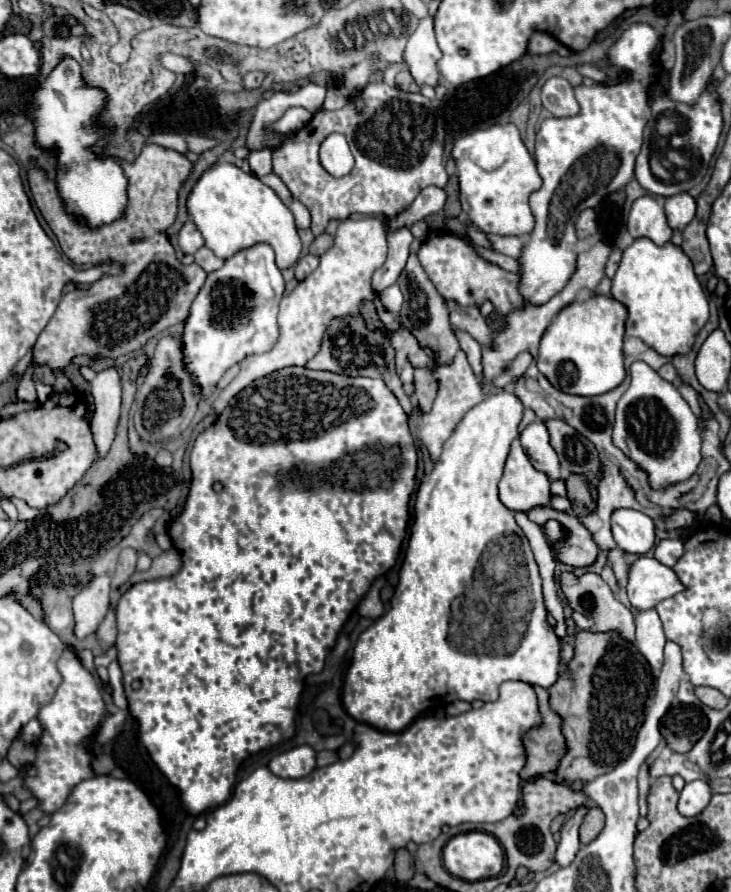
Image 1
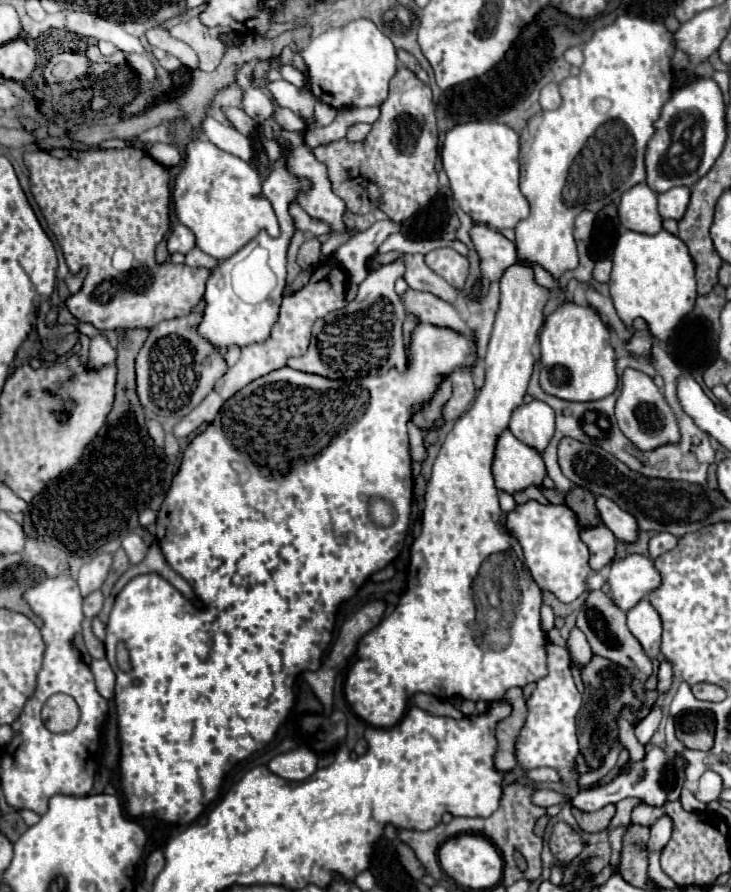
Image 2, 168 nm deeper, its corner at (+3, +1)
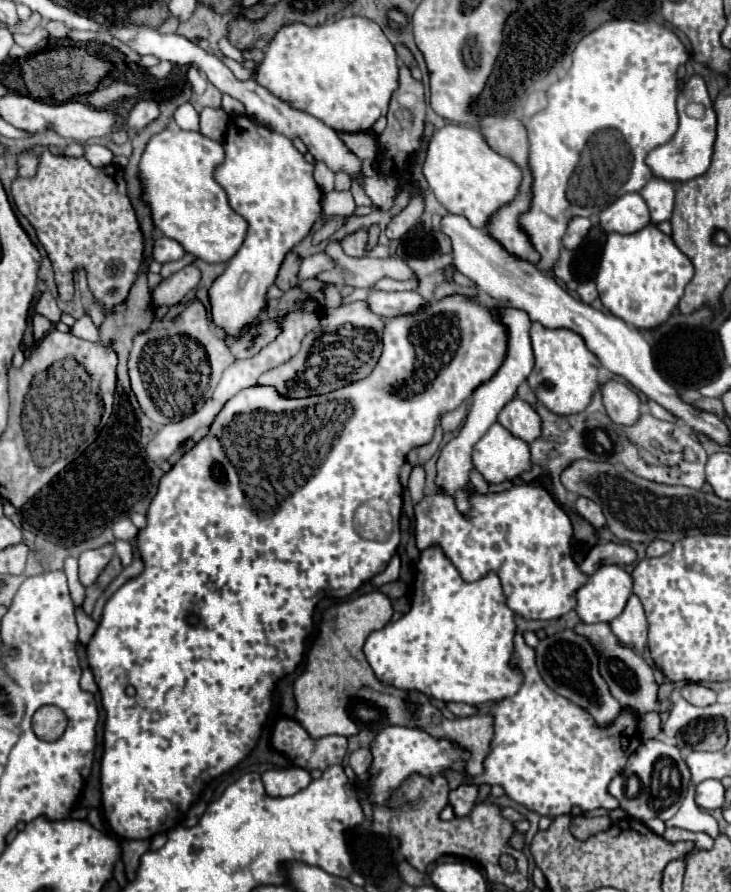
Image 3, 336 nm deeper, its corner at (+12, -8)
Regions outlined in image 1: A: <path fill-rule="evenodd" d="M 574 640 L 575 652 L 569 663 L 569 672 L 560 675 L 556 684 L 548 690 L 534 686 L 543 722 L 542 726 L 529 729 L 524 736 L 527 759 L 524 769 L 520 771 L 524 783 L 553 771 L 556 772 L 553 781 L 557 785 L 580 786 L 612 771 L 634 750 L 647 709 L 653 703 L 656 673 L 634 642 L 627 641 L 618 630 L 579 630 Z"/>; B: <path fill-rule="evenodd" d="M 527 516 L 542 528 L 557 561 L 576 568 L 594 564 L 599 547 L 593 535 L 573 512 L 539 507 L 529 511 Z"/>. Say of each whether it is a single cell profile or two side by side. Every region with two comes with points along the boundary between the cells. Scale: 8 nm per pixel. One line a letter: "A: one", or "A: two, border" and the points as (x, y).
A: two, border (547, 690), (549, 705), (561, 718), (561, 728), (567, 747), (556, 771)
B: two, border (541, 527), (548, 520), (552, 519), (558, 523), (563, 533), (560, 538), (549, 544)

